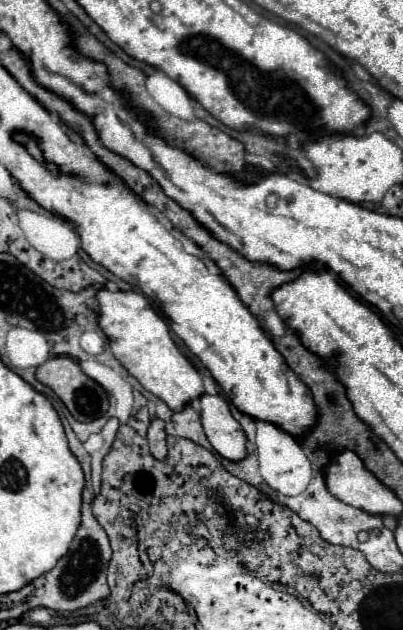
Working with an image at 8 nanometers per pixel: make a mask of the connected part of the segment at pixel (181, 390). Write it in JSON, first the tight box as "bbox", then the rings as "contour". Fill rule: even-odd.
{"bbox":[95,289,203,411],"contour":[[[99,289],[95,295],[99,305],[99,327],[107,335],[109,349],[115,359],[153,395],[163,399],[173,411],[179,411],[191,399],[203,395],[203,381],[195,367],[181,355],[169,335],[169,327],[149,301],[137,291]]]}

